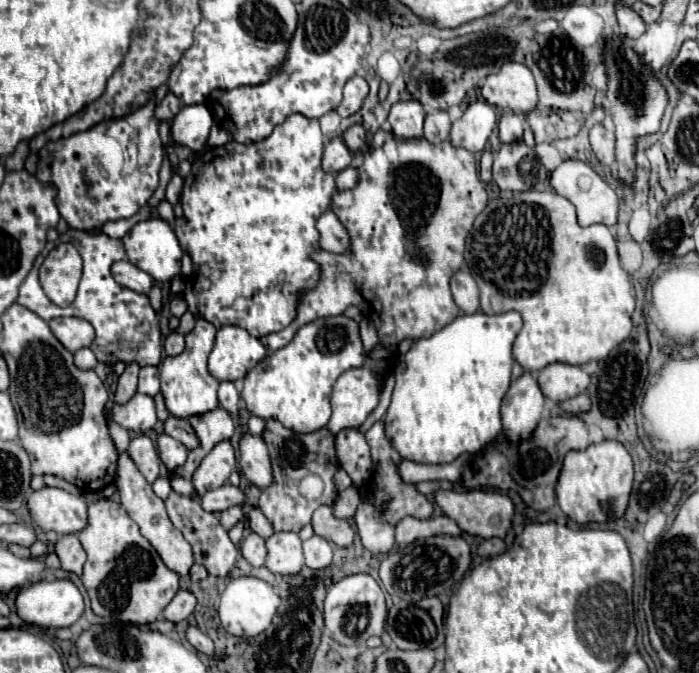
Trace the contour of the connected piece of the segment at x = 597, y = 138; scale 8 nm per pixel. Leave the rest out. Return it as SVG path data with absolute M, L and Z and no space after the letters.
M594 125L590 129L590 145L594 155L598 157L598 161L604 167L610 167L616 159L614 159L614 145L616 145L616 135L612 131L608 131L604 125Z

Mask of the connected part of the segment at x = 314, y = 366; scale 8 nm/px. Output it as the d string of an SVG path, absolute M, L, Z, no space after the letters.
M346 315L316 319L316 321L300 327L298 333L294 335L294 339L286 347L282 347L274 353L268 353L252 371L248 371L248 375L244 379L242 397L252 415L262 417L262 419L278 419L280 423L284 423L284 427L288 427L296 433L312 433L320 427L326 427L326 423L330 419L330 393L332 393L334 381L346 369L360 367L364 357L366 357L366 351L362 347L358 323L354 319L350 319Z

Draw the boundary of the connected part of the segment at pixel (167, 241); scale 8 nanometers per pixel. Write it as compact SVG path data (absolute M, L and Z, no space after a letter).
M152 217L148 221L142 221L138 225L134 225L122 239L126 255L130 259L130 263L134 263L136 267L140 267L142 271L146 271L154 281L170 281L172 277L176 277L180 273L180 259L182 259L182 247L170 227L170 223Z

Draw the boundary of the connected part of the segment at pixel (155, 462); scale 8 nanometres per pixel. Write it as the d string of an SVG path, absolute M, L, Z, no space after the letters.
M146 435L134 437L128 445L128 453L134 459L136 467L140 469L140 473L146 477L146 481L154 483L160 475L160 457L156 453L152 439L148 439Z

